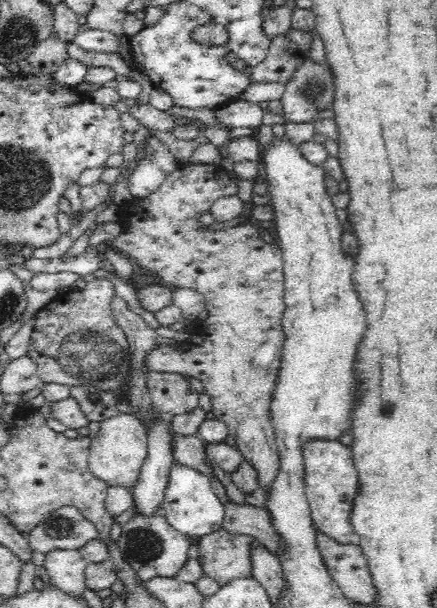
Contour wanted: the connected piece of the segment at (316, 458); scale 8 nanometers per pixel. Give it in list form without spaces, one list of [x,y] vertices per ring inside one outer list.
[[[309,439],[302,447],[302,456],[305,493],[312,509],[314,525],[327,538],[339,544],[357,544],[356,531],[350,522],[358,487],[358,473],[354,469],[351,448],[341,444],[338,439]]]

